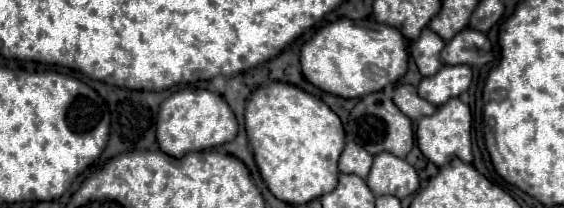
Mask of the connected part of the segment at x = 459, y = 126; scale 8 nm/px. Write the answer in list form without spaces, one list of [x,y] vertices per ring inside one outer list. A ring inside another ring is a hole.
[[[450,99],[430,117],[422,117],[416,129],[418,147],[436,165],[446,165],[450,159],[458,157],[464,163],[472,163],[472,113],[466,103],[460,99]]]

